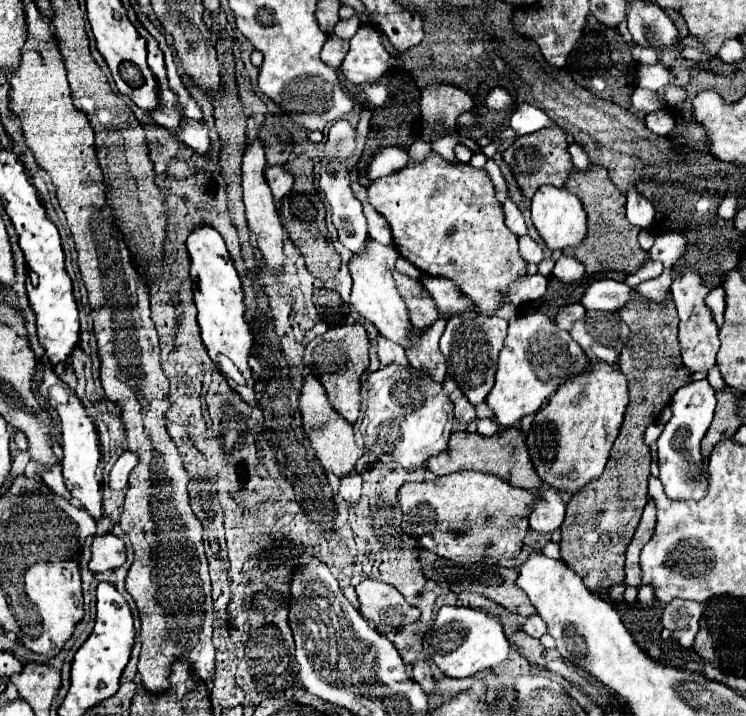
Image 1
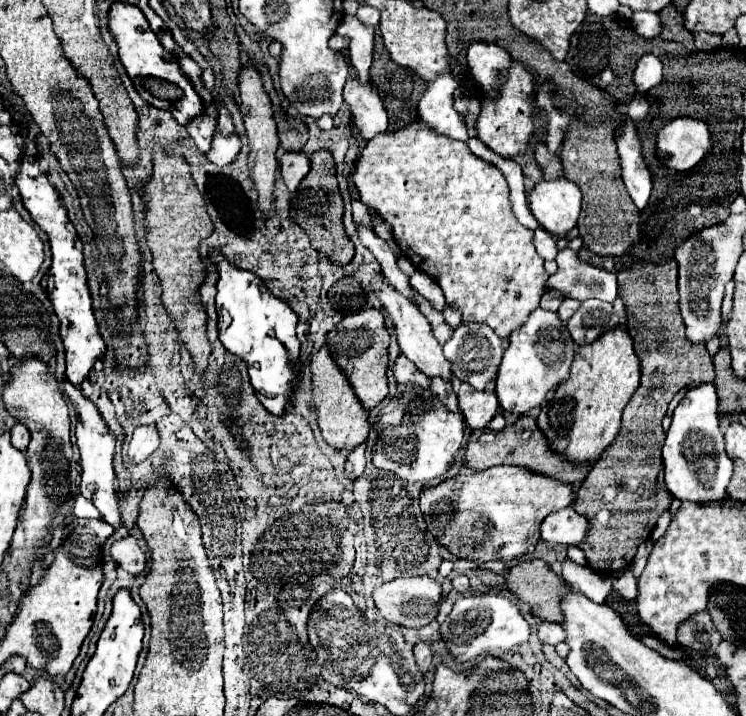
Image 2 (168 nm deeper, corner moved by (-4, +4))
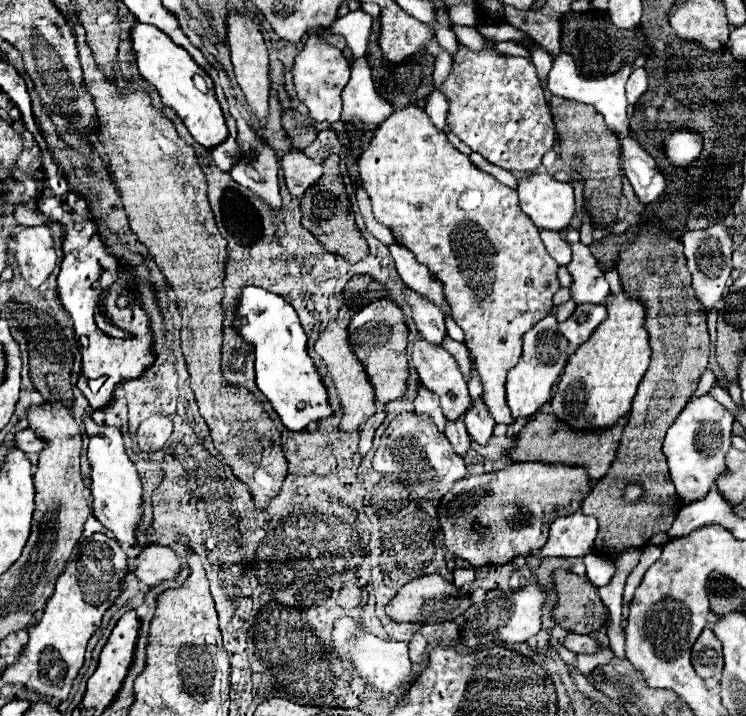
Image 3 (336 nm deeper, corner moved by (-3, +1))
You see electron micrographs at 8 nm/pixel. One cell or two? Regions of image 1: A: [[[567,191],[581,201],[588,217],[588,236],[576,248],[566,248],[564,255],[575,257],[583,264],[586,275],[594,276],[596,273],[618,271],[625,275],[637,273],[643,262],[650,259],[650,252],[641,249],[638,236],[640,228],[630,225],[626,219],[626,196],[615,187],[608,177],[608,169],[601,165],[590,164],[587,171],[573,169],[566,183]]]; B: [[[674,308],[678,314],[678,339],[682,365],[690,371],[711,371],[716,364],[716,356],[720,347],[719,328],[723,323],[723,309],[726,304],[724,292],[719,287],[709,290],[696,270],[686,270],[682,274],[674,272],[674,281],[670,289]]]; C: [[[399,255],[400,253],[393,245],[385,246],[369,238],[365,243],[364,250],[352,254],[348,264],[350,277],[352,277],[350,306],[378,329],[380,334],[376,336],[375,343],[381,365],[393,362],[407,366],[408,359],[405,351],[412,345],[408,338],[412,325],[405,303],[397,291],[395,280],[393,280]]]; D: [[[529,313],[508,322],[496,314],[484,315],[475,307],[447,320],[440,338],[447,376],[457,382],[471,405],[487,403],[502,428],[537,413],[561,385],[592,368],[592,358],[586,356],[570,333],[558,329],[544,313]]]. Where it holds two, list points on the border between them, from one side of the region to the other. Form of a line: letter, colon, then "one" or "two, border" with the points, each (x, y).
A: one
B: two, border (710, 290), (704, 297), (704, 302), (718, 328)
C: two, border (379, 334), (383, 334), (391, 340), (398, 342), (406, 349)
D: two, border (508, 322), (507, 332), (498, 352), (492, 387), (484, 400), (485, 402)

